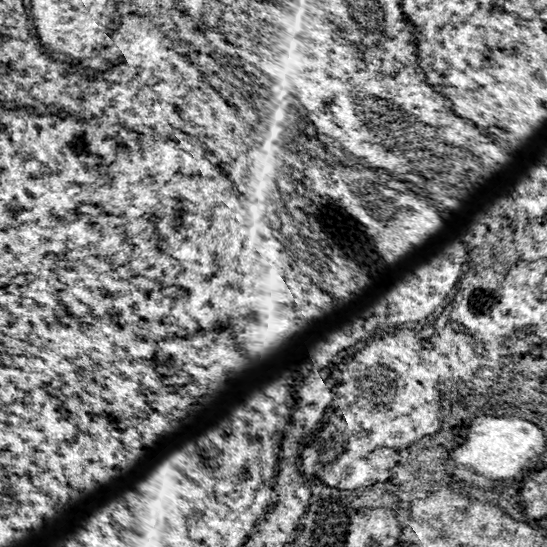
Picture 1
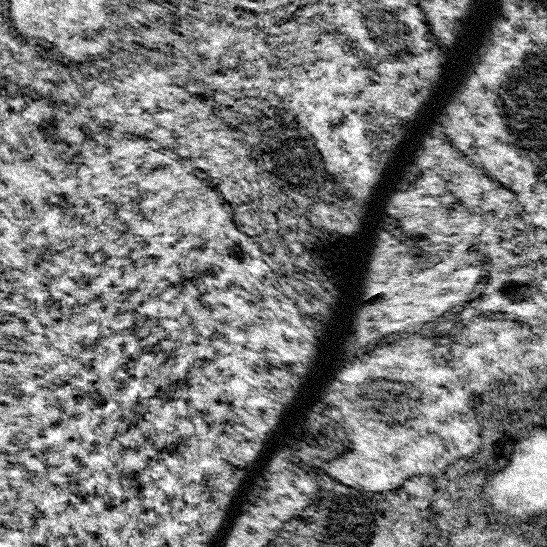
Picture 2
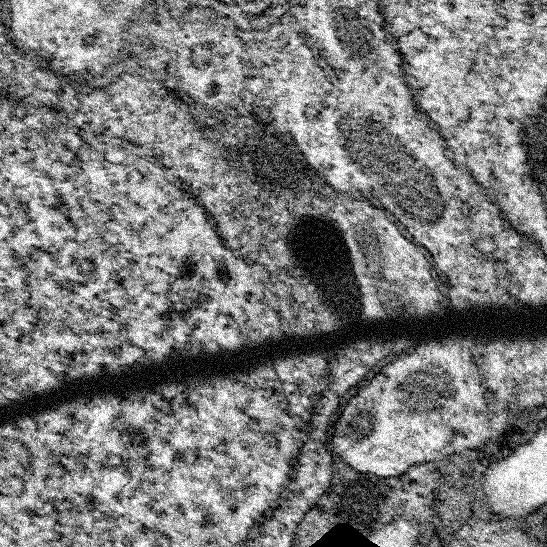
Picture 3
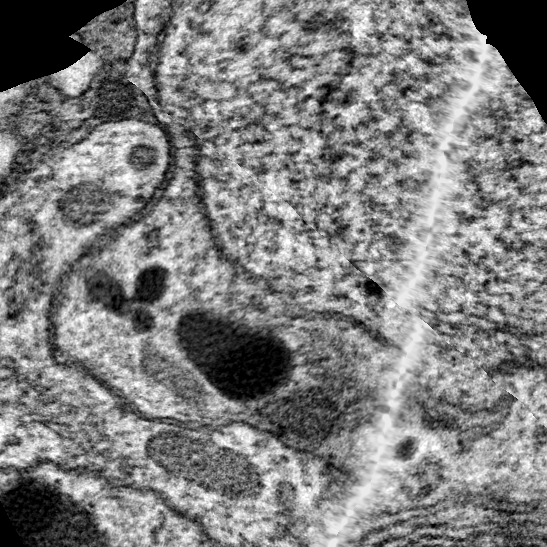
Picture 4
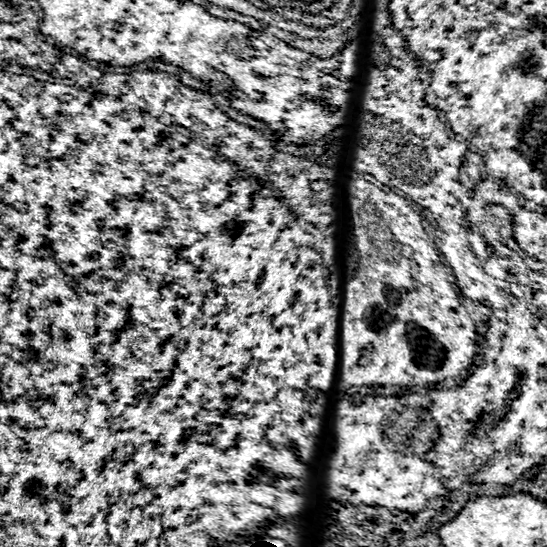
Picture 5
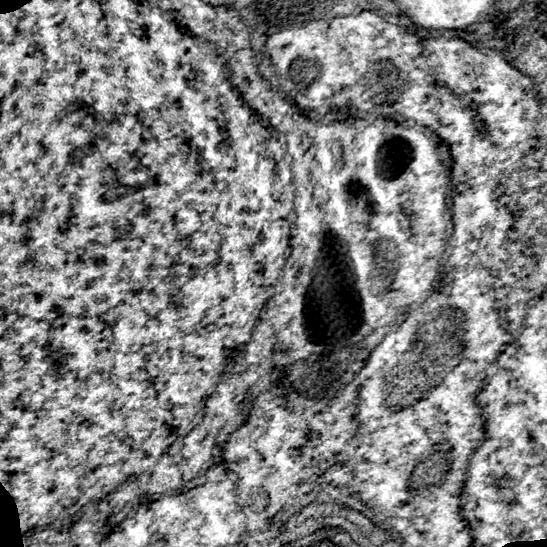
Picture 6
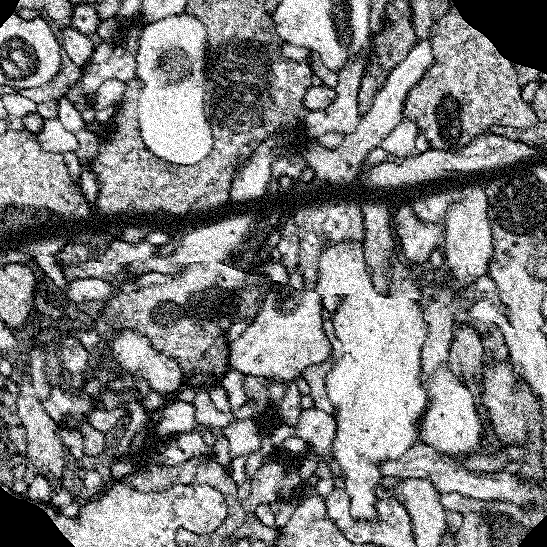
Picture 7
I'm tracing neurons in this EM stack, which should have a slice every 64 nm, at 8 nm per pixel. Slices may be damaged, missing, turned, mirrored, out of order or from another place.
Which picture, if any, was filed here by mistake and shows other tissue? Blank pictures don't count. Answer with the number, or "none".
7

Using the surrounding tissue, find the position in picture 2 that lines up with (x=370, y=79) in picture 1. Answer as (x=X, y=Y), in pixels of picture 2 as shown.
(x=384, y=93)

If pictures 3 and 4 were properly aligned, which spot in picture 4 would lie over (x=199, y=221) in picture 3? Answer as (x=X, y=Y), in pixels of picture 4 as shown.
(x=385, y=329)

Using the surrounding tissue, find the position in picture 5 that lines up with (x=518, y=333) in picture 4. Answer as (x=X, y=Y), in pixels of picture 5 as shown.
(x=85, y=86)

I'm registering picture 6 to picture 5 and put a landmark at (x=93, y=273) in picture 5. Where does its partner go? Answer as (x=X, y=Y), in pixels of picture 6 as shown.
(x=78, y=315)

